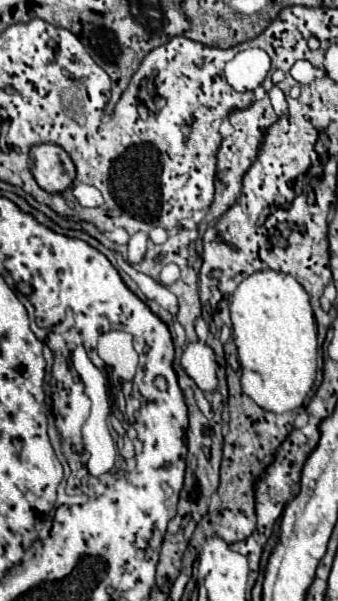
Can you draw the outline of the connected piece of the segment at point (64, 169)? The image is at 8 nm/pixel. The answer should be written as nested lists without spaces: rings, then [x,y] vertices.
[[[53,143],[35,145],[31,149],[33,177],[47,193],[61,193],[71,187],[75,179],[75,165],[65,149]]]

